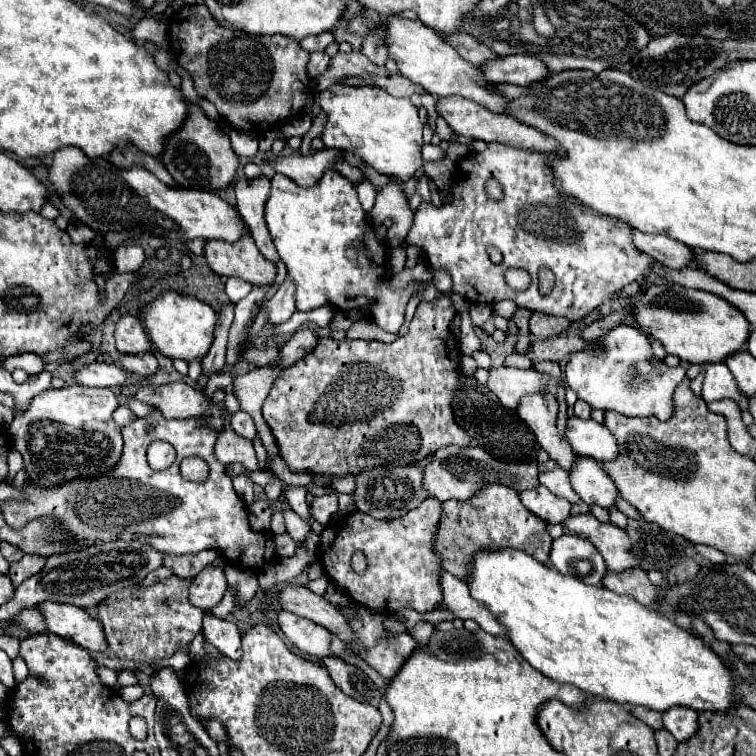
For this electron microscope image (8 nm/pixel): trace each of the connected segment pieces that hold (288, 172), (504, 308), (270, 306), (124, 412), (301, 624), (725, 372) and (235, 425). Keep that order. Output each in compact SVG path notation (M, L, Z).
M322 148L320 152L312 156L302 156L302 154L290 154L290 156L280 156L272 166L276 172L296 180L298 186L310 188L314 186L326 170L332 170L336 162L342 160L342 152L336 148Z
M500 300L500 302L494 304L494 314L496 314L496 316L504 316L504 318L508 318L508 320L514 316L516 310L518 310L518 306L516 306L512 300Z
M286 278L282 282L282 286L278 288L278 292L272 296L272 300L268 300L266 304L266 312L272 324L282 324L286 322L294 310L296 310L296 302L294 302L294 282L292 278Z
M120 406L116 412L114 412L114 422L118 424L118 426L128 426L128 424L132 424L136 420L136 416L126 408L126 406Z
M286 610L278 612L278 620L280 620L280 628L282 628L284 636L298 650L302 650L310 656L316 656L316 658L332 656L332 650L330 650L332 636L326 628L322 628L318 624L312 624L310 620L300 618L300 616L296 616L292 612L286 612Z
M710 364L706 366L704 372L704 384L702 384L702 398L706 402L714 402L714 400L722 400L722 398L730 398L734 402L740 404L742 410L748 410L748 400L746 396L740 392L732 372L728 370L726 364Z
M240 410L240 412L236 412L236 414L232 416L232 430L234 430L238 436L246 438L246 440L254 440L254 438L256 438L254 420L252 420L252 416L250 416L248 412L244 412L244 410Z

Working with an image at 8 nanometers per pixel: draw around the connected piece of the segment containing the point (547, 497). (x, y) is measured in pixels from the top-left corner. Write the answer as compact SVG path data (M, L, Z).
M546 486L520 492L522 504L548 524L562 524L572 514L572 504L566 498L554 496Z

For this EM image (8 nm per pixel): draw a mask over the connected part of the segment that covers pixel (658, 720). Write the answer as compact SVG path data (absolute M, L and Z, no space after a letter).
M632 706L632 714L636 718L640 718L642 722L646 722L650 728L654 730L662 730L664 724L662 724L662 712L656 712L656 710L650 710L650 708L640 708L640 706Z

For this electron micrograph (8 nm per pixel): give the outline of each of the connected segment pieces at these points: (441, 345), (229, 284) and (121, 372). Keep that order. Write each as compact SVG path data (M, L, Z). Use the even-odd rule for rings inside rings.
M442 294L440 298L432 300L432 302L420 302L418 308L416 308L416 314L414 318L410 320L410 328L404 336L396 338L394 342L386 344L386 342L378 342L378 340L332 340L332 338L320 338L318 340L318 346L306 354L306 358L298 360L296 364L292 364L290 368L286 368L278 380L272 384L272 390L268 394L268 398L264 400L264 406L262 406L262 414L264 414L264 420L266 424L270 426L274 438L276 438L276 444L280 448L280 456L284 458L286 466L292 470L292 472L308 472L312 474L314 478L320 478L328 488L332 488L332 482L334 478L340 478L340 476L358 476L374 466L380 466L380 464L400 464L400 466L406 466L406 464L414 464L414 462L420 462L424 460L426 456L434 454L438 448L442 446L468 446L470 444L470 436L466 434L466 430L462 426L458 426L456 418L454 418L454 408L452 408L452 400L454 400L454 394L456 390L460 388L460 378L462 378L462 368L460 368L460 344L454 340L452 332L450 332L450 322L452 318L456 316L456 310L448 298L448 294ZM356 368L360 368L358 374L350 374L350 370L354 372ZM374 368L374 374L372 376L364 376L362 370L372 370Z
M228 278L228 280L226 280L226 294L228 294L230 302L234 302L234 304L236 304L238 300L242 300L244 296L248 296L250 290L252 290L252 286L250 286L248 282L240 280L240 278Z
M88 364L82 372L76 372L76 382L80 386L124 386L128 372L118 364Z

